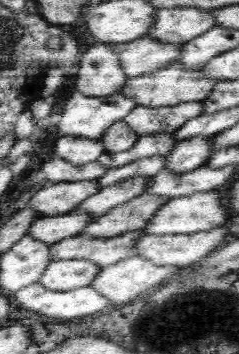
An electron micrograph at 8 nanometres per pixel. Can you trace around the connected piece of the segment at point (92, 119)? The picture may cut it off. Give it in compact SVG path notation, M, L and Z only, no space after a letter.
M75 91L67 99L65 109L61 113L61 119L56 125L60 137L85 137L86 139L101 138L113 123L129 115L139 106L139 100L135 97L125 96L121 91L101 97L87 97L79 91Z

